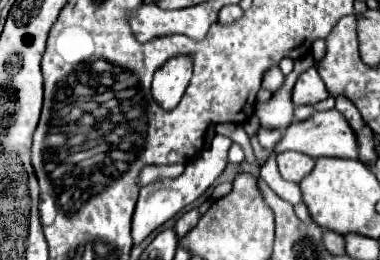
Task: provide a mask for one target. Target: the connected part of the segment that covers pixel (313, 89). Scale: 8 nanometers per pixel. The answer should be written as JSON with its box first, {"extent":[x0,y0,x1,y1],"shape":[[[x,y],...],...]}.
{"extent":[291,67,329,105],"shape":[[[311,67],[297,77],[291,101],[293,101],[293,105],[315,105],[327,97],[329,97],[327,89],[323,87],[323,83],[319,79],[317,69]]]}

